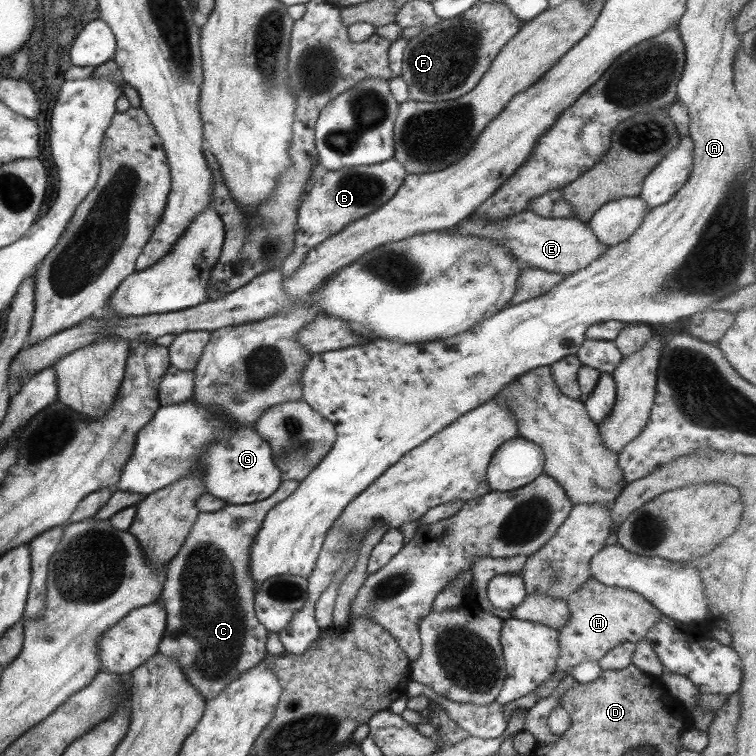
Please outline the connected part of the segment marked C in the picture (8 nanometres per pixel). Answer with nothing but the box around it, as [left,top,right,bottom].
[157,480,298,701]

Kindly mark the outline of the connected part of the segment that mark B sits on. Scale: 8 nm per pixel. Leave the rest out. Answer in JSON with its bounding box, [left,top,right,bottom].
[279,157,405,276]

